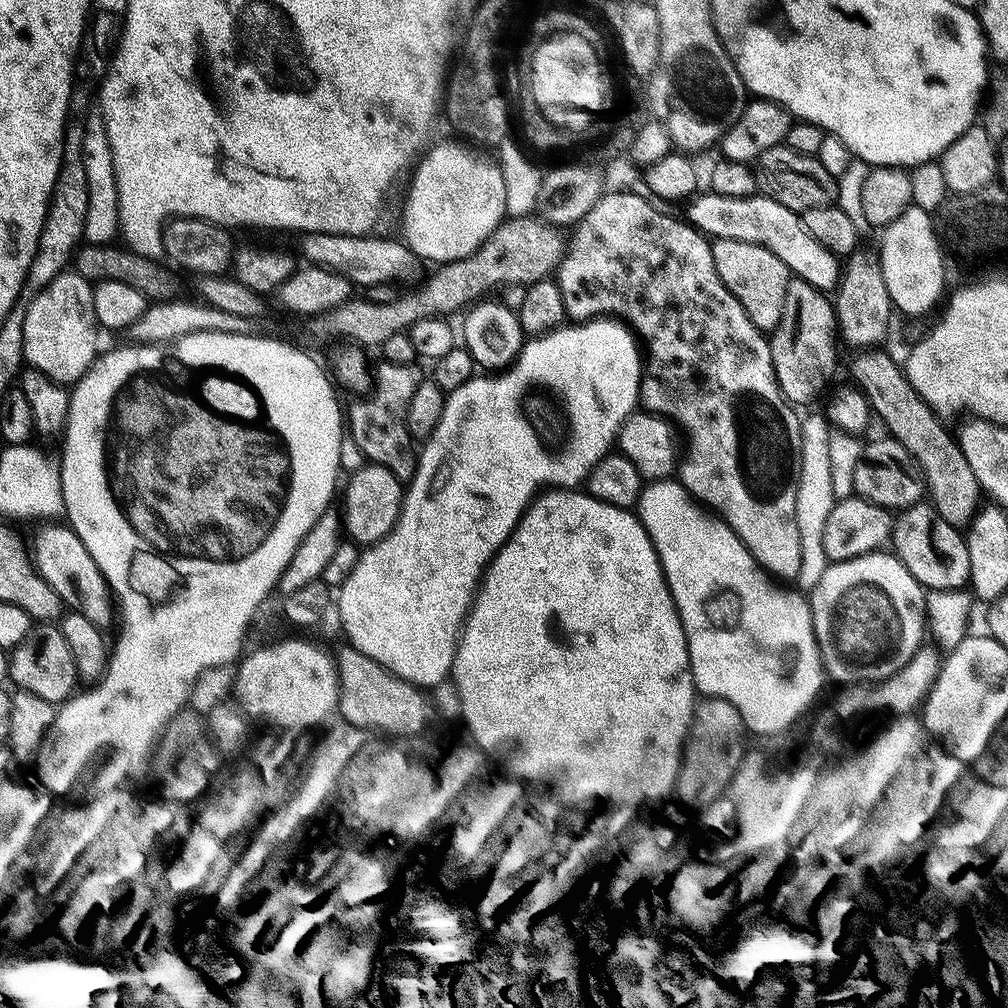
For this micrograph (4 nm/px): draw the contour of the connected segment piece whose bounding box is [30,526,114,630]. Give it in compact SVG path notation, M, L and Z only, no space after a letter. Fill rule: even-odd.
M58 526L41 527L44 529L30 540L34 549L36 571L60 595L60 599L71 611L82 613L90 618L90 622L94 622L94 626L108 630L114 624L114 597L102 570L98 570L98 564L94 562L90 550L86 550L82 538L78 538L78 534L71 527L54 527Z

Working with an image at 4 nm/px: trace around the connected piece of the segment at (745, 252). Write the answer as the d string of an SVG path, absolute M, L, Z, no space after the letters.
M718 240L712 244L714 266L718 266L718 278L726 286L738 302L742 302L742 310L754 322L761 334L771 334L779 326L786 306L788 283L794 279L786 262L782 262L766 246L754 246L750 242L730 242Z

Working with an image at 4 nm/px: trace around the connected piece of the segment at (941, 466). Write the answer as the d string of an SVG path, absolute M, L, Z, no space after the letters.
M861 351L856 356L852 364L855 387L864 393L875 419L888 427L887 435L898 441L918 465L930 503L938 515L946 518L950 526L967 529L982 502L978 478L974 478L974 470L970 470L970 462L966 462L953 433L951 436L944 429L945 421L912 389L905 369L882 351Z

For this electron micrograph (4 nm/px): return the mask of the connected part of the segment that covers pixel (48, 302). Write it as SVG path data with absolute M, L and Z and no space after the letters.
M75 270L54 278L38 294L34 306L30 306L30 314L26 314L24 358L29 369L46 374L46 378L61 386L75 386L91 372L102 352L102 329L94 306L95 297L93 281L82 278Z

